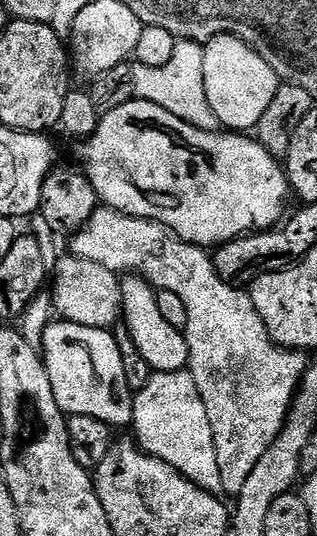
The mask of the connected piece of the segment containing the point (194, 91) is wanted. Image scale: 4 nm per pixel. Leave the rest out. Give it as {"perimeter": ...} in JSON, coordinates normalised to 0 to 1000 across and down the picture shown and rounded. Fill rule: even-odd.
{"perimeter":[[[558,75],[549,101],[536,101],[536,116],[495,127],[420,125],[416,164],[432,181],[467,187],[479,194],[511,198],[549,222],[574,231],[609,231],[615,239],[666,241],[675,231],[669,207],[644,188],[637,170],[637,108],[640,88],[612,75]]]}

